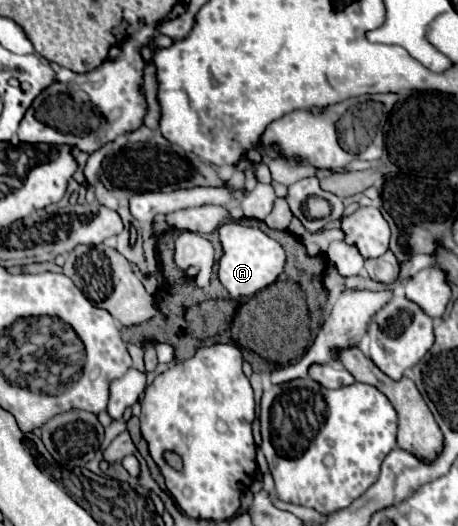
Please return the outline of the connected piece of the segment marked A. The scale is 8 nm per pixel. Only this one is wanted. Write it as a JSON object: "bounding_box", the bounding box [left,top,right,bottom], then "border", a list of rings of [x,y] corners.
{"bounding_box":[219,222,285,300],"border":[[[233,222],[225,224],[223,228],[225,228],[225,240],[223,240],[225,254],[219,260],[219,282],[229,292],[229,296],[233,300],[249,298],[259,290],[267,288],[269,284],[273,284],[283,272],[283,264],[285,264],[283,248],[259,228],[249,228]]]}

